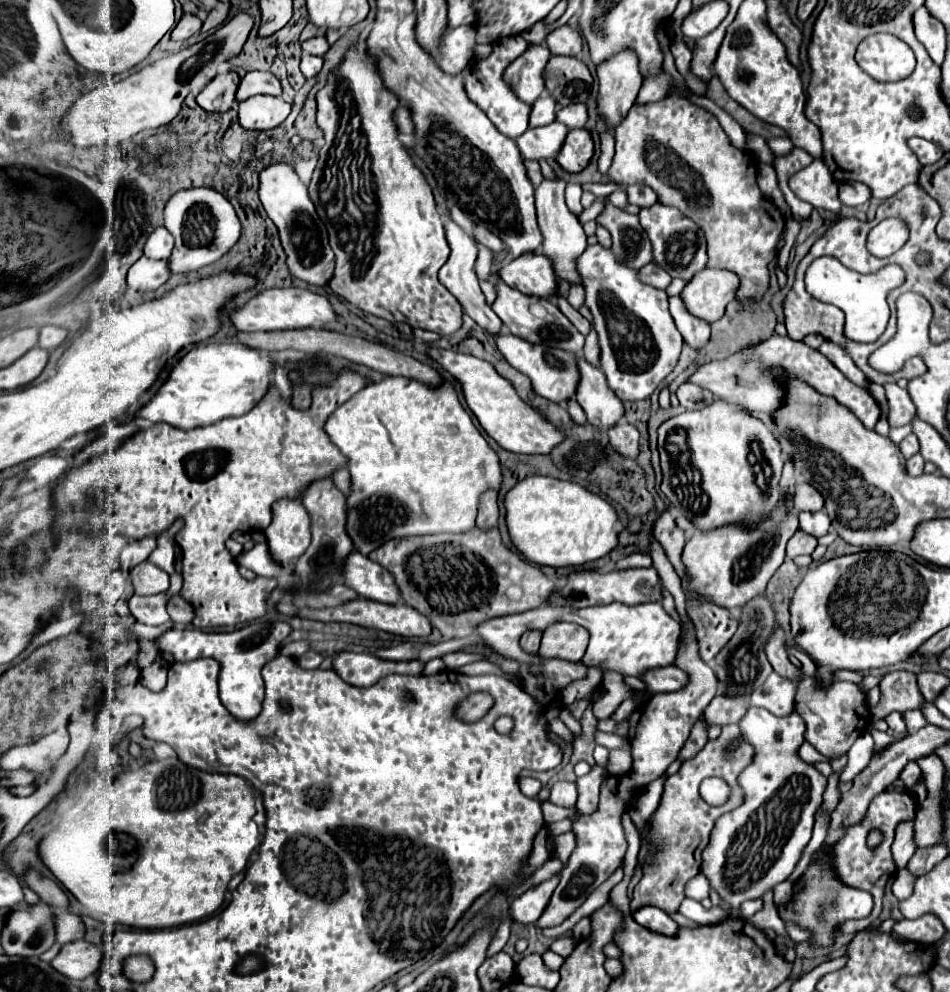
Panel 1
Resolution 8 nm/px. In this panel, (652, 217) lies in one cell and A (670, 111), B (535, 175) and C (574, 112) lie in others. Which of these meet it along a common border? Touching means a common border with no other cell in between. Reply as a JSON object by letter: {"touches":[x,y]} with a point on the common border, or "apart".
{"A":{"touches":[694,222]},"B":"apart","C":"apart"}

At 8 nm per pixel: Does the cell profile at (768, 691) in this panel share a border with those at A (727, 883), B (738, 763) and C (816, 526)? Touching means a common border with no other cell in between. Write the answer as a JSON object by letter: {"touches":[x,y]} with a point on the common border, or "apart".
{"A":{"touches":[771,712]},"B":"apart","C":"apart"}

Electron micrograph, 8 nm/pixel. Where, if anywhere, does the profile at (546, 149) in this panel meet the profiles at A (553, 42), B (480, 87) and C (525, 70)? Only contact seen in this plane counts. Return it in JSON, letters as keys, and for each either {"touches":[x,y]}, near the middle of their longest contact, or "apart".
{"A":"apart","B":{"touches":[522,133]},"C":"apart"}

